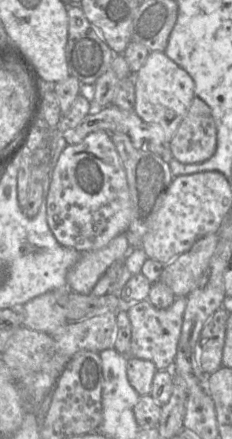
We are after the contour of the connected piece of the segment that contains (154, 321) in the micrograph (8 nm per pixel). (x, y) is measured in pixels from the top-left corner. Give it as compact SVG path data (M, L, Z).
M176 297L167 309L157 309L143 300L125 306L131 324L131 347L129 355L151 361L157 370L171 369L176 357L186 310L186 297Z

